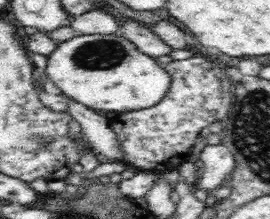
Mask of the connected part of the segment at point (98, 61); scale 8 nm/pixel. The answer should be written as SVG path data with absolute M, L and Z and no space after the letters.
M115 33L83 34L58 43L47 56L44 73L68 97L97 112L120 115L155 106L166 96L172 82L166 67L156 57L144 54L131 39Z

